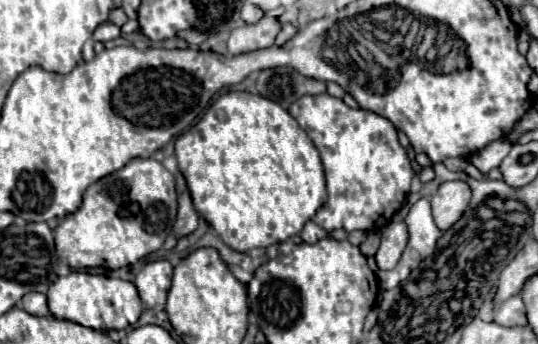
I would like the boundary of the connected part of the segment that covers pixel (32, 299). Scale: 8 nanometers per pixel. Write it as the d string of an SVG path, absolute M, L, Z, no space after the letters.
M30 292L20 300L20 306L32 314L32 316L48 316L48 306L46 306L46 296L40 292Z

